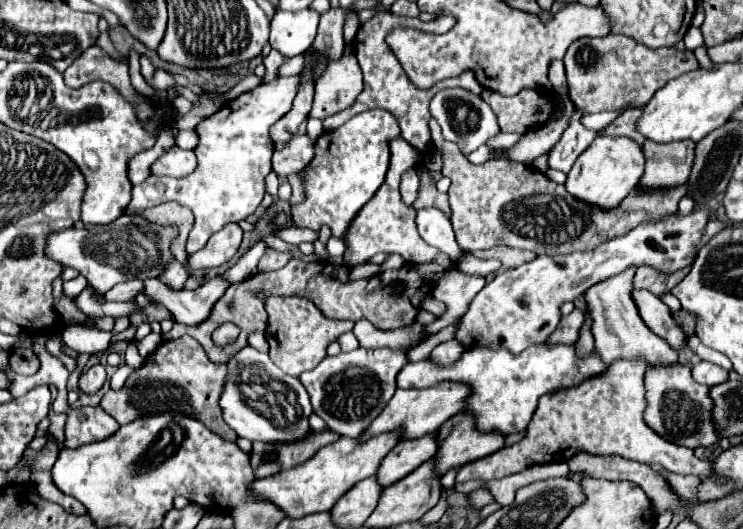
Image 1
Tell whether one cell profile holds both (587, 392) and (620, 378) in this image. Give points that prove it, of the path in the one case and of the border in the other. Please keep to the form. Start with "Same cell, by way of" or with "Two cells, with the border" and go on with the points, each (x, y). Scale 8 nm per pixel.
Same cell, by way of (593, 391)

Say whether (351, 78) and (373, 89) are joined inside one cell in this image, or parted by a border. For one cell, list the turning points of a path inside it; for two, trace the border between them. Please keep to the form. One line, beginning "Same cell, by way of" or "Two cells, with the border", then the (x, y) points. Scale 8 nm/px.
Two cells, with the border (322, 120), (351, 107), (358, 98), (358, 95), (363, 91), (363, 73), (356, 59), (354, 46)

